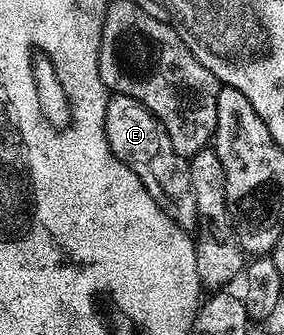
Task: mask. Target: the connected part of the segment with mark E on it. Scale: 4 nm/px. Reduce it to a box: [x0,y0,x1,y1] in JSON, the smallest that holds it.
[105,93,197,232]

